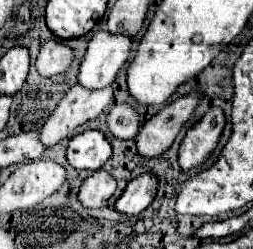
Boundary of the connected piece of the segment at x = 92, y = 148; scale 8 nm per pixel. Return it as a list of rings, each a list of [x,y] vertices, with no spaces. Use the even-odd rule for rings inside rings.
[[[84,131],[70,139],[68,143],[68,163],[74,169],[100,169],[112,155],[110,141],[102,131]]]

